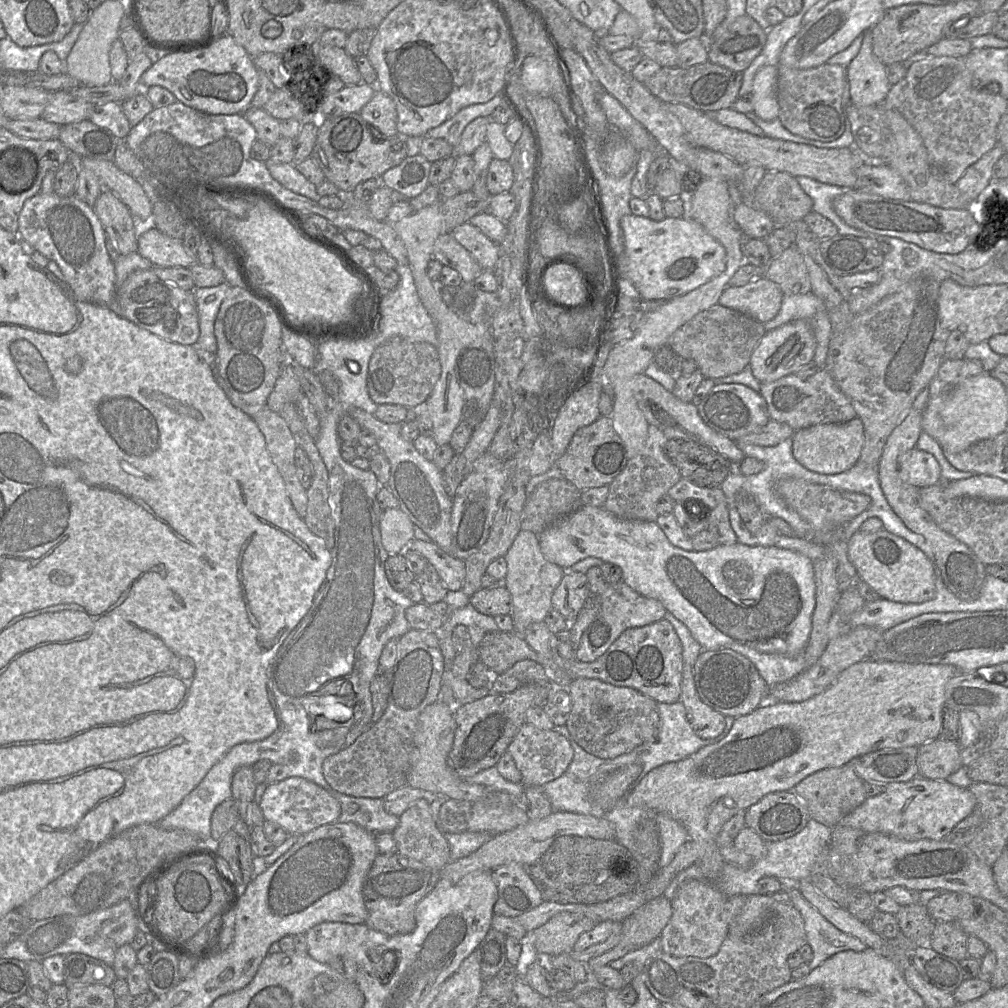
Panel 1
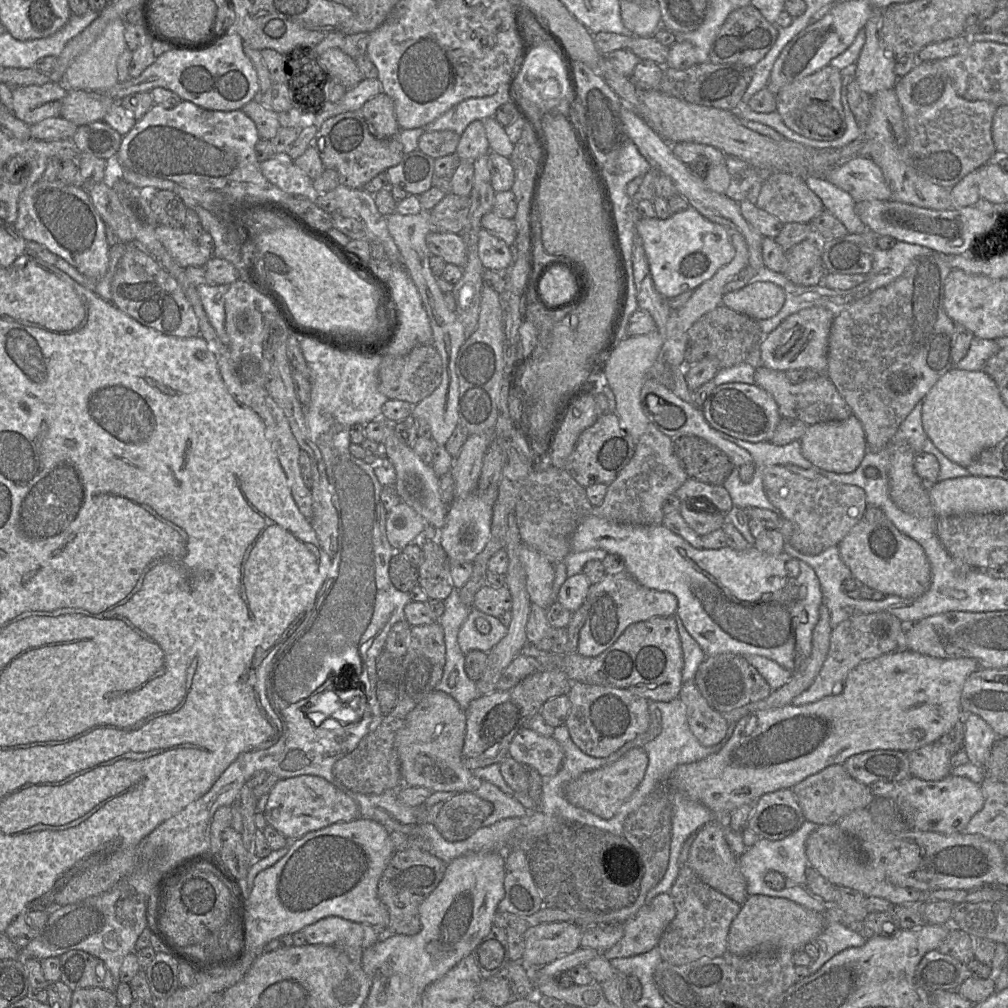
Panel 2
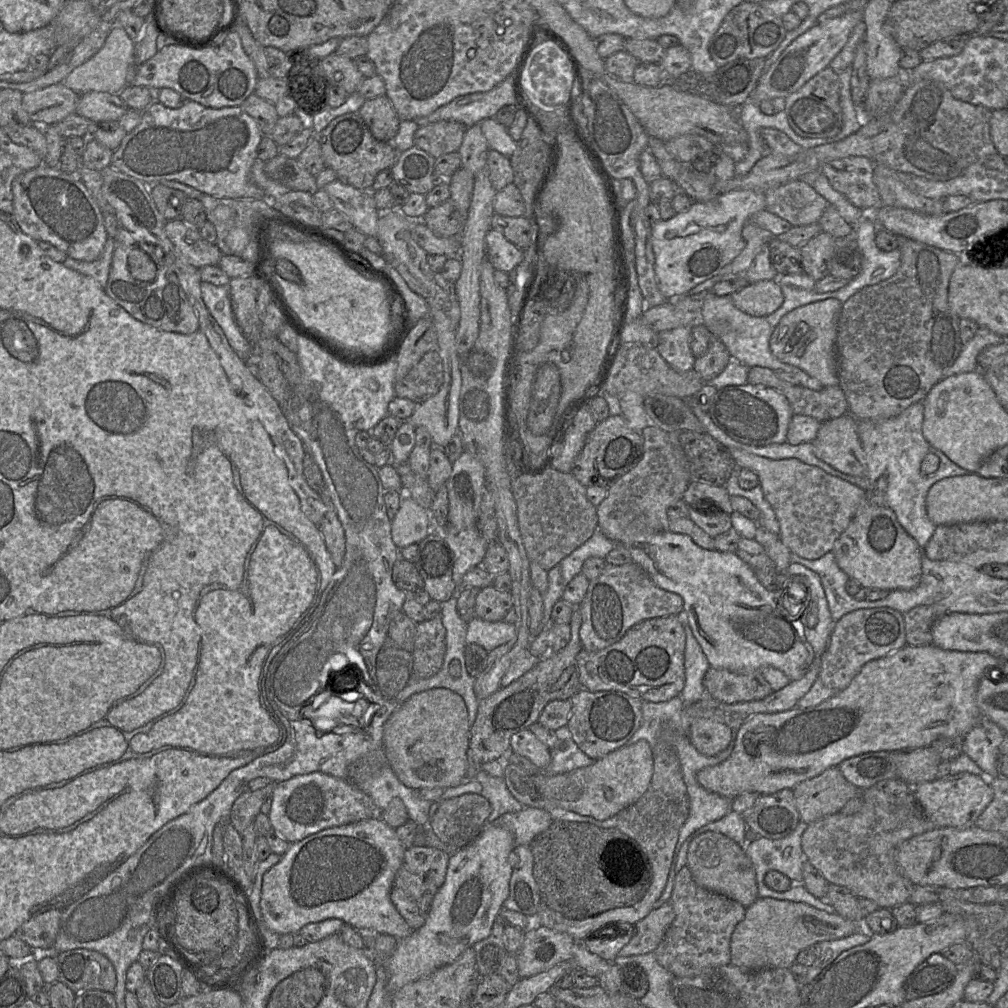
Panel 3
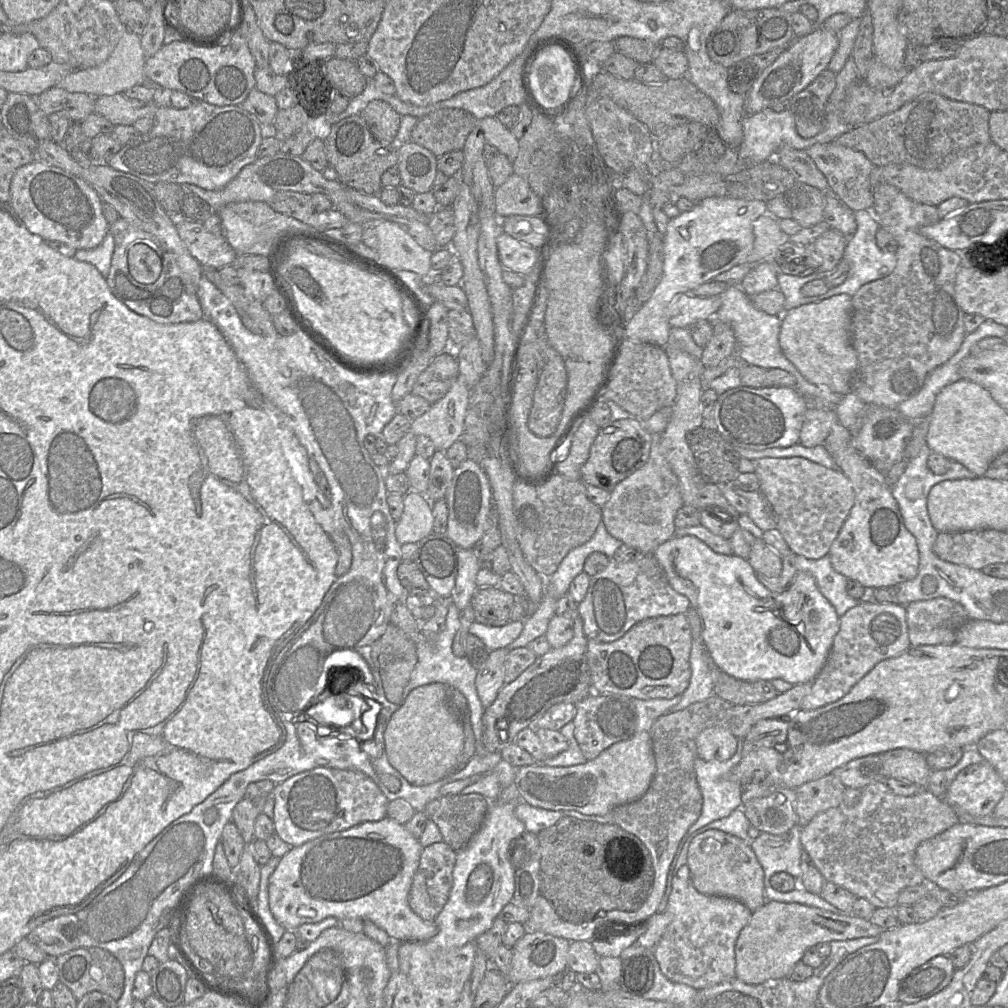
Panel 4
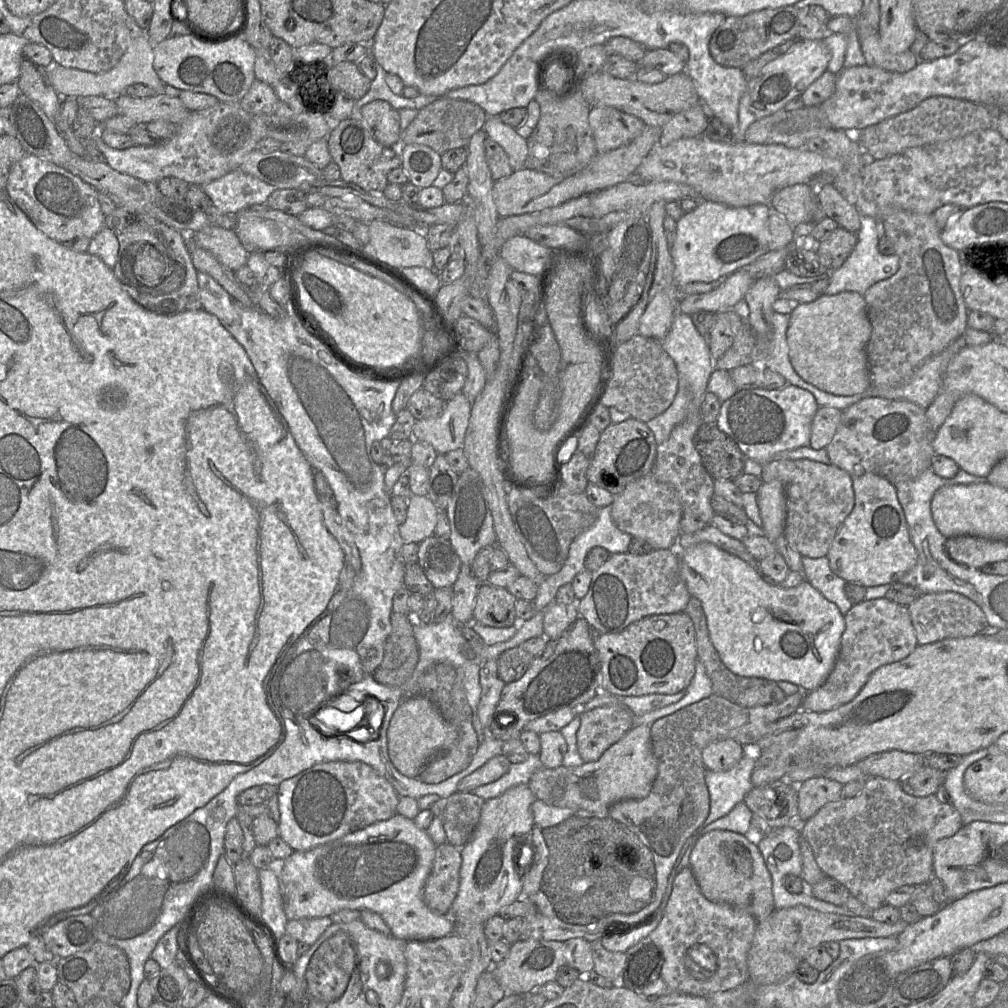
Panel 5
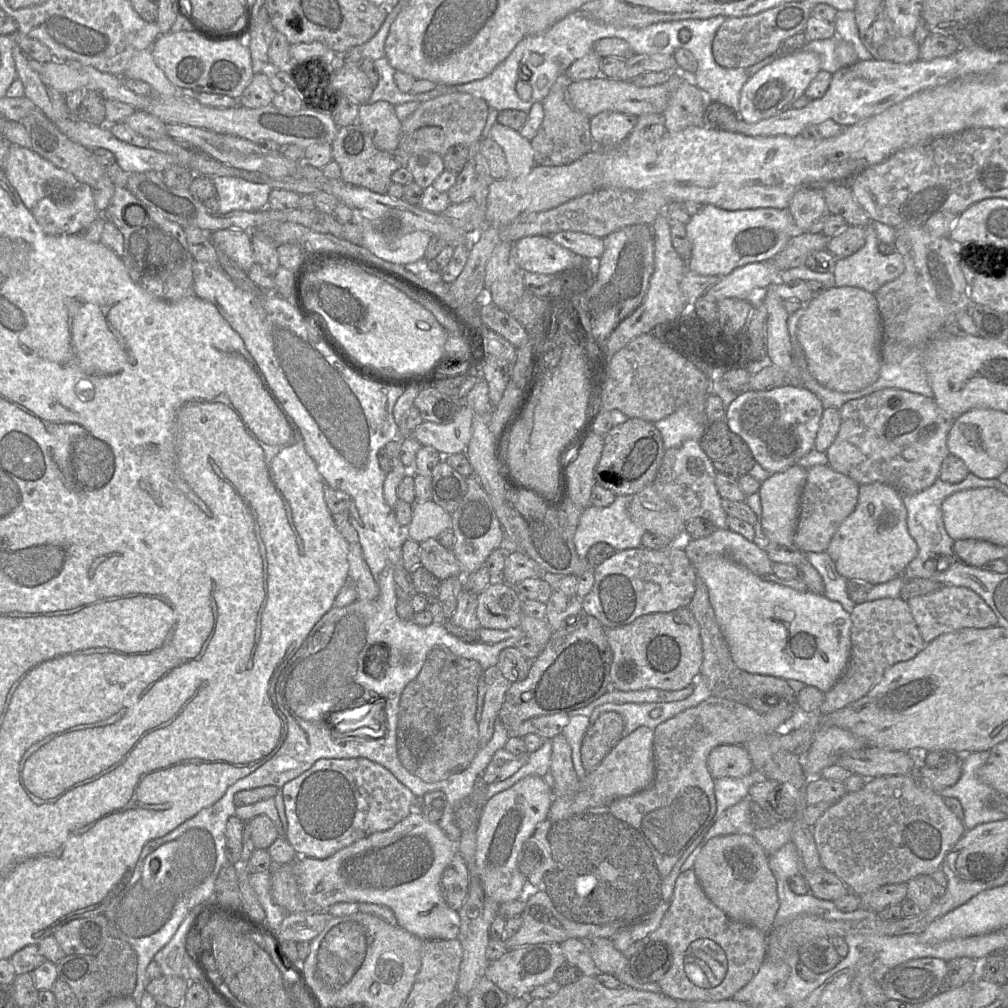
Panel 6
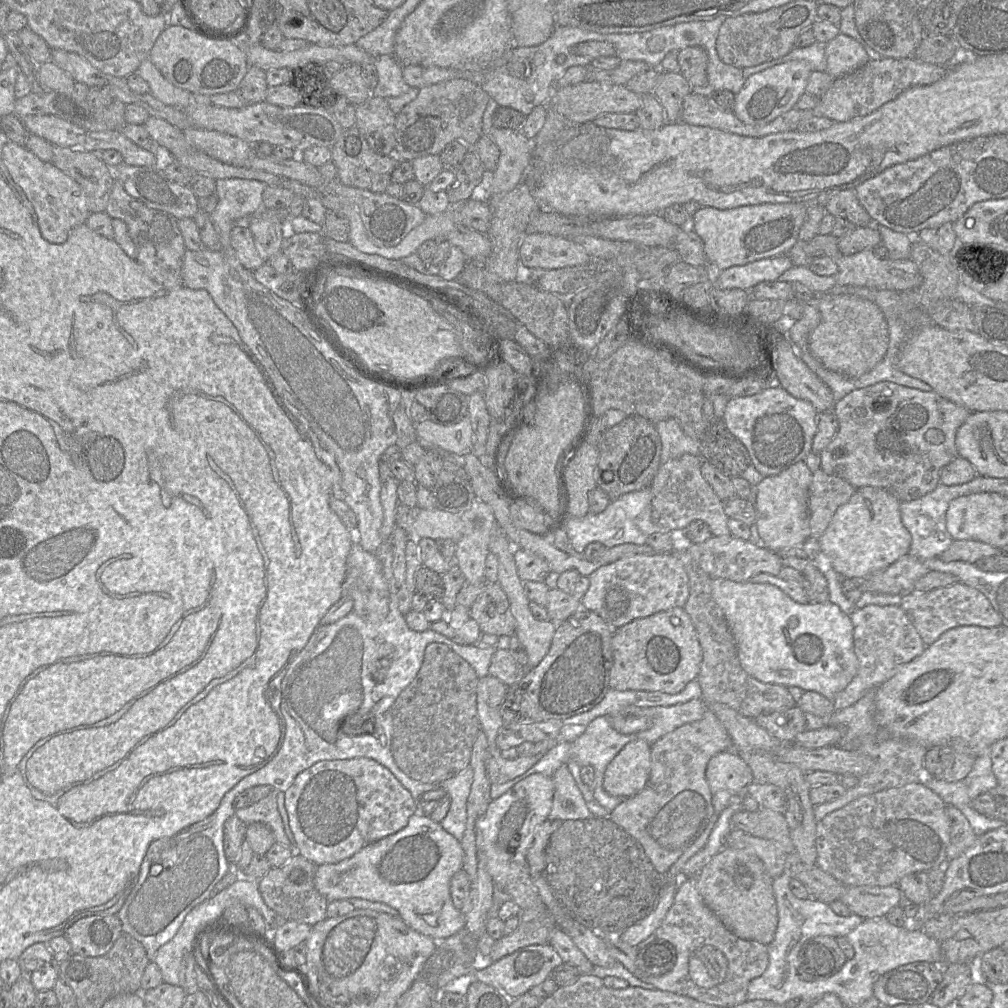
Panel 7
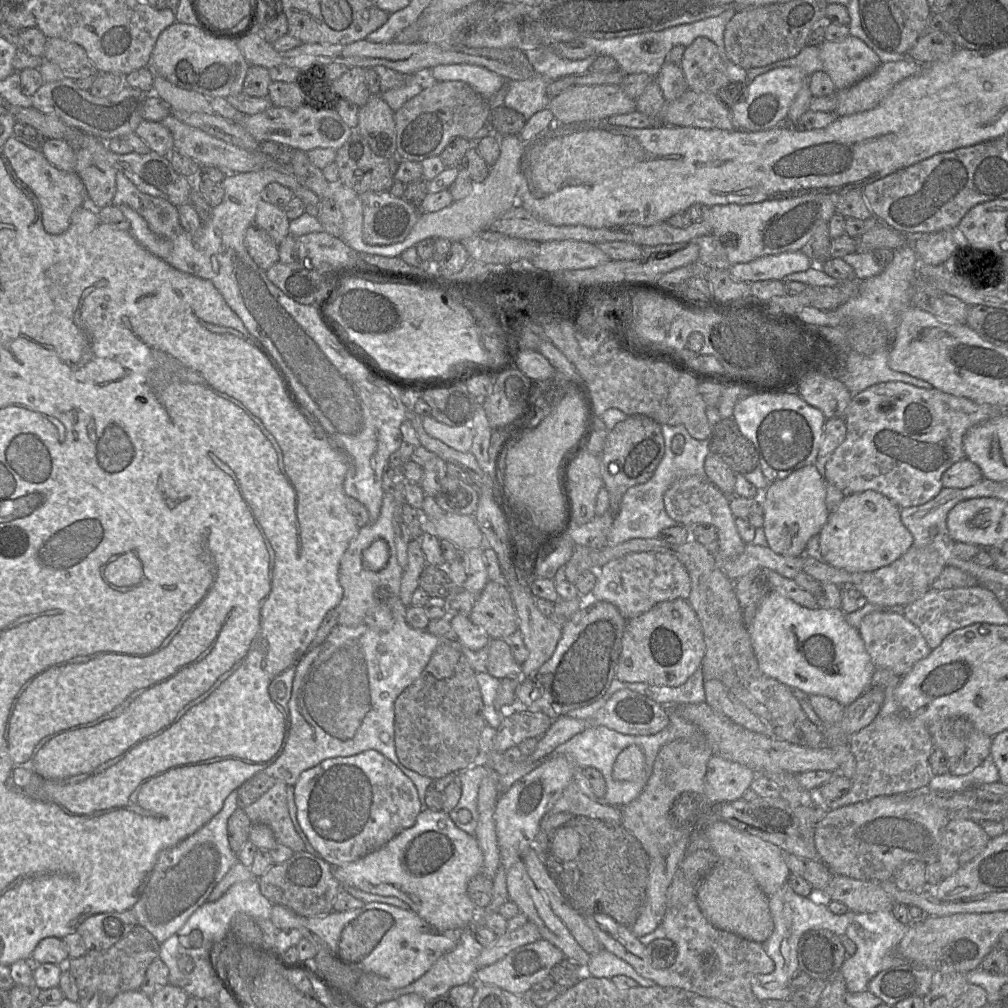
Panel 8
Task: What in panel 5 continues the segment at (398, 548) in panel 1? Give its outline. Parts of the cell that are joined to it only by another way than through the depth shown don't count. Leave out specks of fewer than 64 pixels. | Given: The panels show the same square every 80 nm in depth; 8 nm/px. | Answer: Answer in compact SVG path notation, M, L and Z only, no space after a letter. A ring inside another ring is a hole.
M411 495L407 499L407 515L404 523L399 525L399 533L404 543L419 544L425 538L434 535L439 510L427 496Z

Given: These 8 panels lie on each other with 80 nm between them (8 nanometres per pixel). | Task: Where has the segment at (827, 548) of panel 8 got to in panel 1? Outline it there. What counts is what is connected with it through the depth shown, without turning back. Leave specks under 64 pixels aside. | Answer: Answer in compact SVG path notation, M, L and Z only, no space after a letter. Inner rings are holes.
M860 418L845 423L817 424L796 430L792 435L792 454L806 469L820 474L838 474L852 468L864 445L864 427ZM885 529L874 533L858 530L847 542L847 556L863 580L881 599L899 603L919 604L936 595L937 570L919 548Z

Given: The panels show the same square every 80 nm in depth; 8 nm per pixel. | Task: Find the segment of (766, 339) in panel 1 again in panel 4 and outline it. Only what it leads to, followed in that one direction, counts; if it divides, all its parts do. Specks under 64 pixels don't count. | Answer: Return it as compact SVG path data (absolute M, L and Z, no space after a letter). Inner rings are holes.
M839 294L819 302L803 304L786 312L781 320L779 345L785 357L811 383L824 385L832 392L847 394L852 390L852 382L858 368L858 358L851 340L852 296Z

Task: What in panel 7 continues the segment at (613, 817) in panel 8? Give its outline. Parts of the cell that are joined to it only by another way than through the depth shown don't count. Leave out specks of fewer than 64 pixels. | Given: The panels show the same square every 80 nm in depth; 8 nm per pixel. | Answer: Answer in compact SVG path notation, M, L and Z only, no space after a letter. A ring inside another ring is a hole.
M563 765L559 767L551 777L554 783L554 795L553 795L553 804L551 808L551 814L549 815L550 819L552 818L552 819L561 820L561 821L566 821L566 820L585 819L589 817L604 817L604 816L595 816L589 811L586 805L586 801L584 800L581 794L581 791L577 785L577 782L574 781L572 771L569 769L568 765Z

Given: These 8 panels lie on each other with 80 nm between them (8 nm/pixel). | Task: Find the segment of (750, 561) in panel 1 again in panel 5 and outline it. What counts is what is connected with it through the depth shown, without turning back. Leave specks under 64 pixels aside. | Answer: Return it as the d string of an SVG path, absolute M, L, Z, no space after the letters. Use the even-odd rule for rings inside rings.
M700 542L683 550L674 550L678 555L681 577L691 597L701 602L710 640L721 661L731 672L773 682L788 681L805 693L818 688L826 680L836 662L845 630L844 615L837 605L828 601L805 579L791 588L770 584L756 565L712 543Z

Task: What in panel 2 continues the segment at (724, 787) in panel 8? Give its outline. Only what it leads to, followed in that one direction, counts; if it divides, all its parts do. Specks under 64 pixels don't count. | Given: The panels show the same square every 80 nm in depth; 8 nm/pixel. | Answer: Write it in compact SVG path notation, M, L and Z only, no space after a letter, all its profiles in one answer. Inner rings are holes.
M694 680L682 684L678 697L685 705L689 728L702 745L713 746L725 738L728 722L710 706Z

